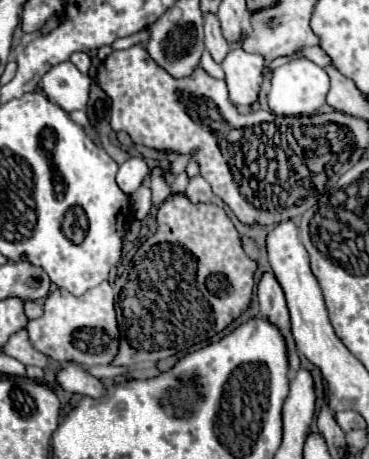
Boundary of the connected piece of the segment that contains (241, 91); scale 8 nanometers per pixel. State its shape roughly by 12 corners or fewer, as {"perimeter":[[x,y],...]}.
{"perimeter":[[231,49],[223,61],[235,105],[257,103],[265,59]]}

